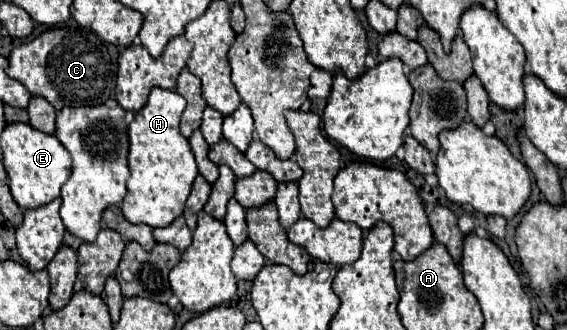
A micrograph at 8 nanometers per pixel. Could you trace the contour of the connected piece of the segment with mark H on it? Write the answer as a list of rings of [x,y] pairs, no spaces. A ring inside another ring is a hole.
[[[154,88],[148,104],[136,114],[130,124],[130,180],[128,196],[124,198],[122,214],[132,224],[148,224],[150,228],[170,226],[172,220],[182,216],[192,182],[198,168],[188,140],[180,132],[180,116],[186,100],[176,90]]]

